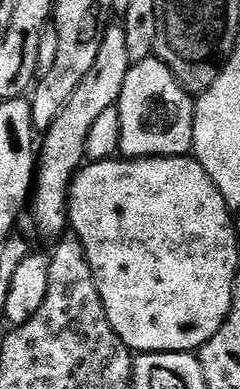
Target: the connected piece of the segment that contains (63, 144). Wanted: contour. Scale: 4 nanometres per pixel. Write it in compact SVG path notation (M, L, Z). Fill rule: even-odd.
M114 23L111 29L109 26L103 32L100 51L96 51L96 63L92 63L88 75L80 79L80 87L72 91L68 103L65 103L50 129L41 138L40 148L36 153L32 196L28 202L28 217L30 213L34 220L34 229L40 236L57 239L67 232L70 185L74 182L74 174L86 161L88 127L96 123L96 119L105 109L118 104L120 87L124 87L124 75L128 75L131 64L124 31L121 24Z

